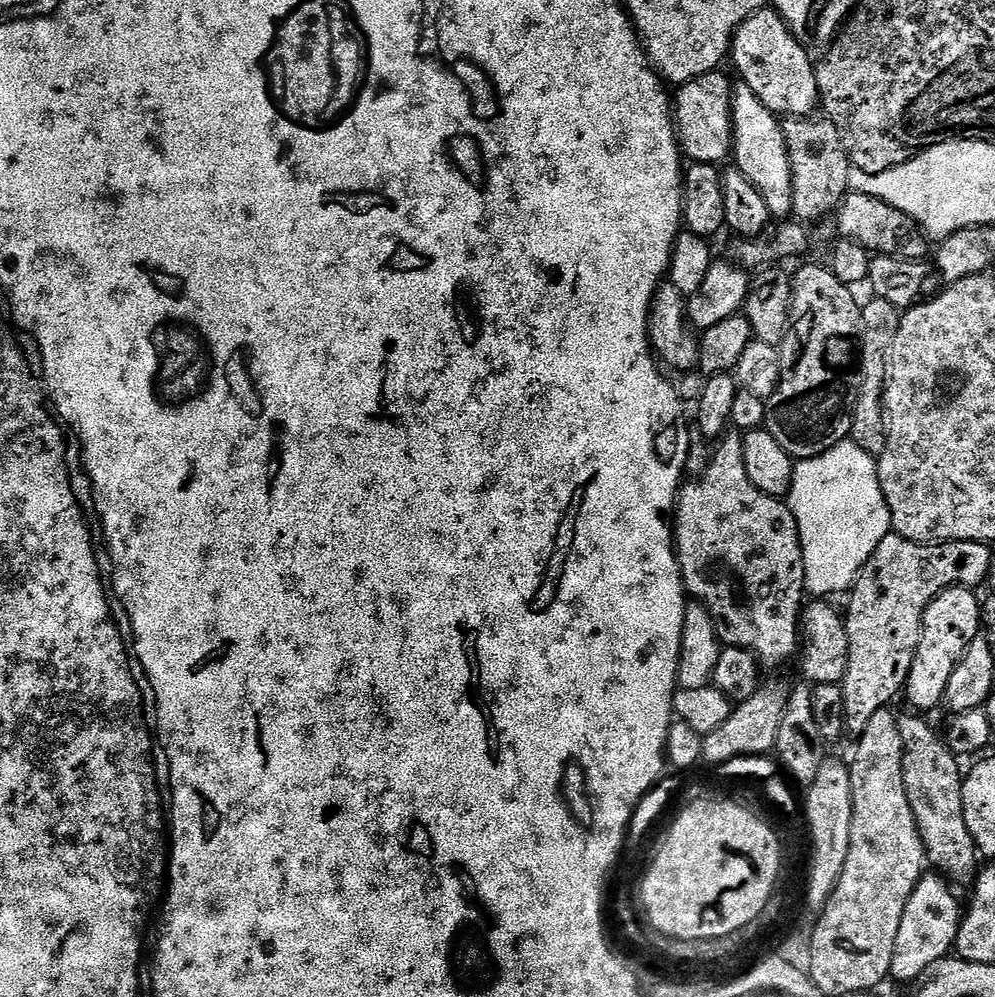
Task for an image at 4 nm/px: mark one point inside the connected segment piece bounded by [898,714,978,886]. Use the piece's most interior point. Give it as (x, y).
(933, 781)

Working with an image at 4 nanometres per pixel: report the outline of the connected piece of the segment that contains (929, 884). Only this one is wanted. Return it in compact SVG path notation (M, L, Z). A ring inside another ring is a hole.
M934 872L925 873L916 884L914 894L910 894L910 902L906 902L906 910L902 910L898 938L894 938L890 973L893 981L919 981L929 969L949 955L956 943L956 935L960 933L962 919L962 904L960 908L960 900L951 890L951 885Z

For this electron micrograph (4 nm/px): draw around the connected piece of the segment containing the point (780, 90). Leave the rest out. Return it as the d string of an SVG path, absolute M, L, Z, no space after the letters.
M783 20L778 22L751 22L745 23L734 37L734 60L736 68L740 71L743 83L765 104L769 112L779 114L781 117L792 115L792 118L808 118L817 111L820 91L816 85L816 69L814 60L808 57L808 52L803 43L797 40L789 31Z

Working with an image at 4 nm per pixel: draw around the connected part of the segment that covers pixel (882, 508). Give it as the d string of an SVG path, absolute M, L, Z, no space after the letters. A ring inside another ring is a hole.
M834 447L820 456L801 459L792 469L792 484L786 497L788 508L792 511L789 512L791 519L795 520L800 535L804 586L816 598L832 598L835 592L847 593L860 577L864 563L872 557L874 550L878 550L882 541L889 539L892 528L892 516L880 489L879 475L864 468L851 468L840 457L840 451L839 447Z

